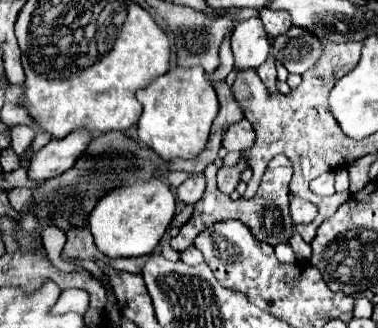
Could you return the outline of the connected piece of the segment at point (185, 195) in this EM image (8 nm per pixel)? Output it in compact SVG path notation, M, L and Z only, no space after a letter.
M199 173L193 179L187 179L177 187L177 197L185 205L195 205L203 197L203 191L205 191L205 177L203 173Z

